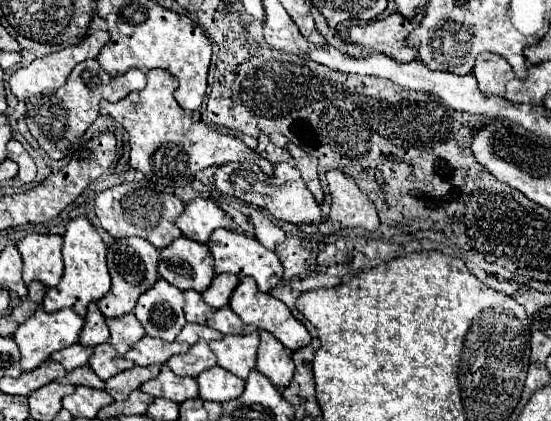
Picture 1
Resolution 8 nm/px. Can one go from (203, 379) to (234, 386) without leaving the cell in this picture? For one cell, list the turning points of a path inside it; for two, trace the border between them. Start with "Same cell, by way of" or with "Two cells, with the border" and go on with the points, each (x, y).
Same cell, by way of (217, 388), (226, 393)

